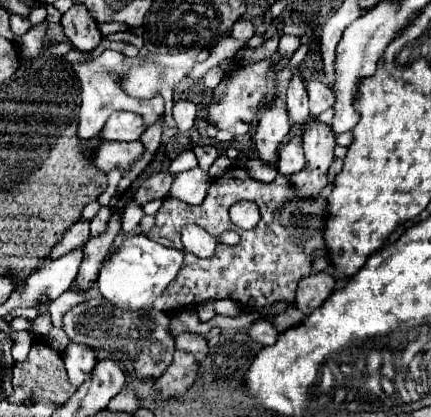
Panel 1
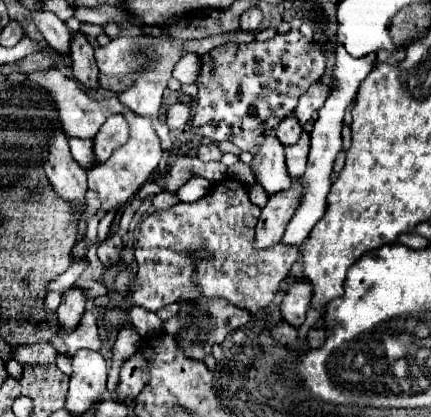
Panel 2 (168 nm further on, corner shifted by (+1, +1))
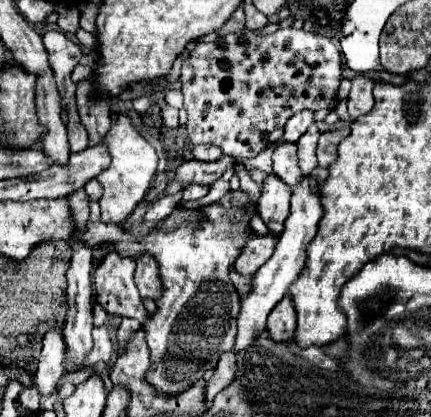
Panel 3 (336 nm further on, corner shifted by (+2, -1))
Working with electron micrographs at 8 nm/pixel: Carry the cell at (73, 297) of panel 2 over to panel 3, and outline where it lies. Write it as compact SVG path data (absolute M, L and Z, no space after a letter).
M53 328L43 338L43 350L39 356L39 368L35 372L35 384L39 388L39 394L51 394L55 384L65 372L65 338L61 328Z

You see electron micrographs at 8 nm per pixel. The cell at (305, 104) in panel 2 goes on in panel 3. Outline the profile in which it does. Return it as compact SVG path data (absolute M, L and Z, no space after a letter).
M301 110L297 114L293 114L285 126L285 134L283 134L283 140L285 142L297 142L305 132L307 128L313 124L313 112L311 110Z

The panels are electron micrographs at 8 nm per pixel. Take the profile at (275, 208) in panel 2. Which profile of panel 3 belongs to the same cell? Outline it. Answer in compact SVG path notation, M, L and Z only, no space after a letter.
M253 234L251 238L247 238L239 258L235 260L235 268L239 270L239 274L255 274L265 262L267 258L273 254L277 246L277 236L275 234Z

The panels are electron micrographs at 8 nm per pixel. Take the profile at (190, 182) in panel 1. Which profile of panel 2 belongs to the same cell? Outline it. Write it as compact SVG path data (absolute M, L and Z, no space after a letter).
M192 178L192 180L188 180L178 192L176 192L176 196L182 200L182 202L194 202L194 200L200 200L202 196L206 196L206 192L210 192L210 188L212 188L212 184L208 182L208 180L204 180L204 178Z

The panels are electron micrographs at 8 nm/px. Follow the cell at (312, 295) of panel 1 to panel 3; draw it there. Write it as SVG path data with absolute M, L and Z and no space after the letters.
M285 296L275 310L269 314L267 318L267 328L273 340L281 340L287 342L289 338L295 336L295 328L297 328L297 314L295 314L295 306L291 302L291 296Z

